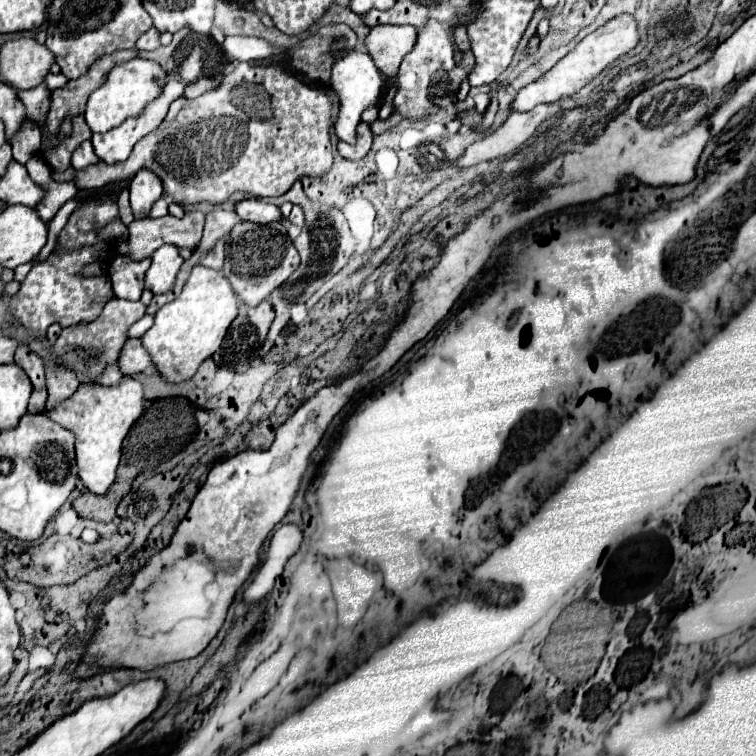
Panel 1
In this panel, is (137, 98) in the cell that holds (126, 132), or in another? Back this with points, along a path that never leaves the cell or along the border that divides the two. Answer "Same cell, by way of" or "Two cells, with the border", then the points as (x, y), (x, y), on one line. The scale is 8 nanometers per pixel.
Two cells, with the border (93, 133), (109, 132), (128, 118), (140, 116), (148, 107), (148, 104), (156, 100), (164, 91), (164, 86), (168, 83), (171, 75)

